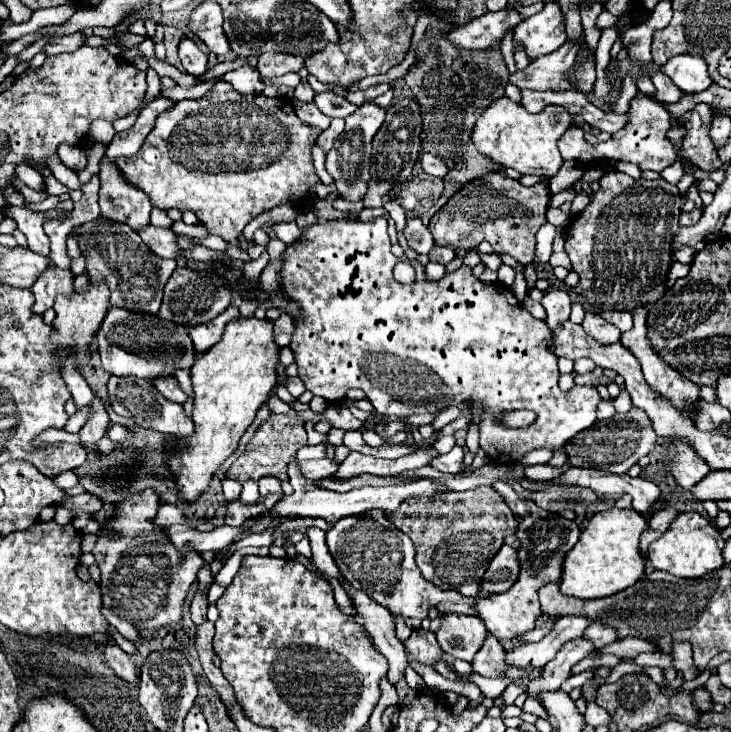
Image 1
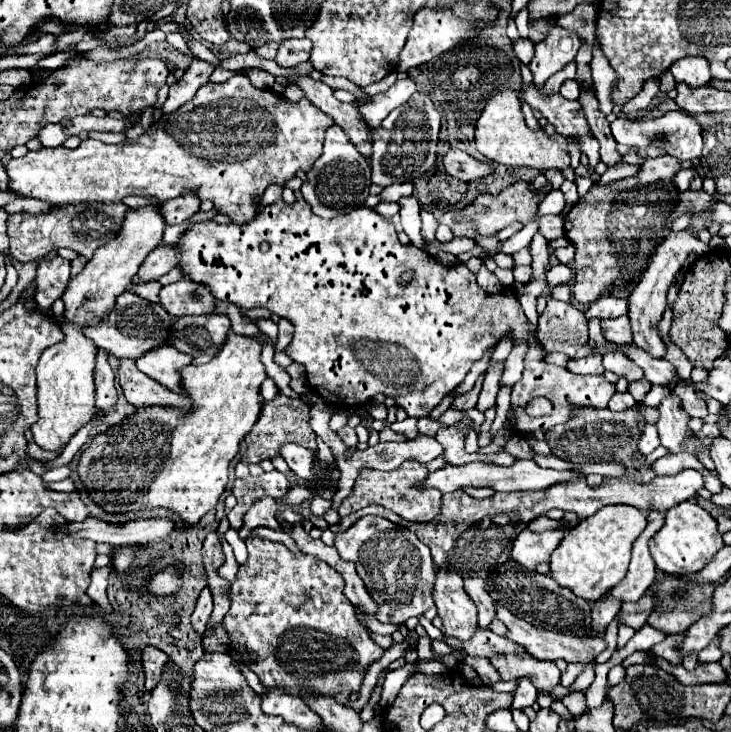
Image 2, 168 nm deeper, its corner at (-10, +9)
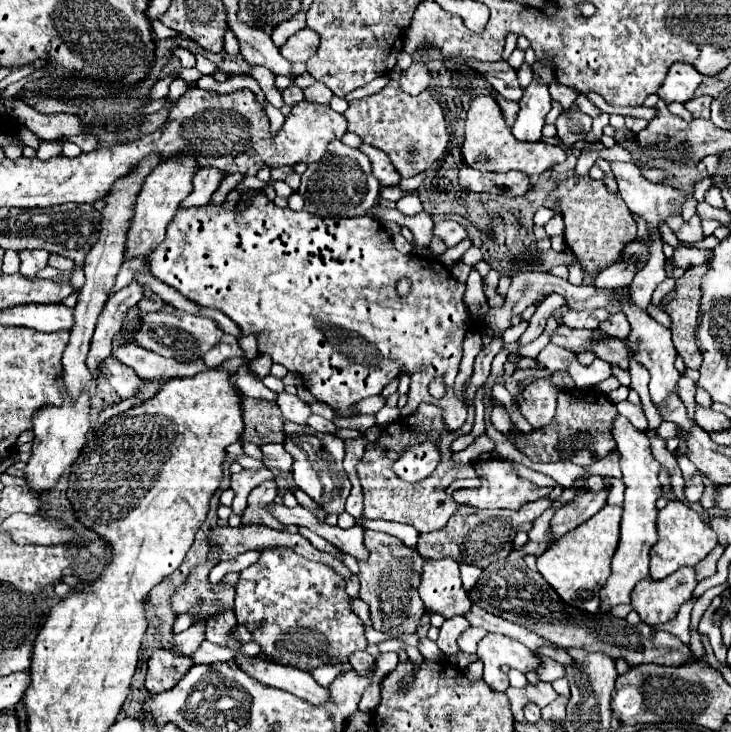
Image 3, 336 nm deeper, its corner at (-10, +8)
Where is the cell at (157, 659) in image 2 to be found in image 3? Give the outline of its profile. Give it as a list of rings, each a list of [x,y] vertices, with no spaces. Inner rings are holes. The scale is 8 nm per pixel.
[[[158,648],[152,652],[148,660],[146,674],[146,690],[150,694],[160,694],[172,688],[192,666],[192,660],[182,654],[172,654],[170,650]]]

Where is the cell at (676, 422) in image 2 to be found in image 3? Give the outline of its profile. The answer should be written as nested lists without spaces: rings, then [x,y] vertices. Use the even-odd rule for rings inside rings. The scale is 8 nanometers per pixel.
[[[628,296],[620,298],[622,304],[622,312],[628,316],[628,322],[632,324],[632,332],[630,332],[630,340],[638,340],[638,360],[648,368],[652,380],[650,380],[650,396],[652,402],[656,406],[656,410],[660,412],[660,406],[664,402],[664,398],[668,398],[668,394],[678,394],[678,380],[680,380],[680,372],[674,368],[674,358],[676,358],[676,348],[672,344],[670,338],[670,330],[660,326],[652,316],[648,316],[646,312],[638,310]]]

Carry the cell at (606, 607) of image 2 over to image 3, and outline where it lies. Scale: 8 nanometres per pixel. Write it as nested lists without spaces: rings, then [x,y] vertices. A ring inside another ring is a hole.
[[[616,416],[612,434],[614,434],[614,440],[616,440],[618,452],[620,452],[620,468],[624,474],[622,480],[626,484],[626,494],[624,494],[624,504],[622,504],[624,516],[620,522],[620,544],[618,544],[618,550],[610,564],[610,576],[600,590],[600,610],[602,612],[608,612],[610,608],[614,608],[622,602],[628,604],[632,588],[640,580],[650,576],[648,574],[648,552],[658,540],[656,500],[660,498],[660,492],[662,492],[662,486],[658,482],[660,464],[650,454],[650,440],[646,438],[646,434],[636,430],[624,416]]]

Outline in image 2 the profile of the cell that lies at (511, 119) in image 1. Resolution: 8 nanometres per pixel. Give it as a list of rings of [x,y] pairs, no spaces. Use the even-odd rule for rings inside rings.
[[[500,91],[486,101],[482,115],[476,121],[474,143],[478,153],[488,157],[494,163],[502,163],[506,167],[534,167],[540,171],[546,169],[566,169],[570,165],[568,141],[560,135],[544,137],[544,133],[534,133],[526,127],[524,115],[520,109],[518,95],[514,91]]]

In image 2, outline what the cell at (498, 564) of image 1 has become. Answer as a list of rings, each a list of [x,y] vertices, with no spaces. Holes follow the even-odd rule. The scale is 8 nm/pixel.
[[[562,519],[562,525],[558,529],[542,531],[542,533],[532,533],[532,531],[522,531],[512,549],[512,559],[524,565],[526,569],[536,569],[536,563],[548,561],[552,551],[560,545],[564,531],[568,529],[568,521]]]

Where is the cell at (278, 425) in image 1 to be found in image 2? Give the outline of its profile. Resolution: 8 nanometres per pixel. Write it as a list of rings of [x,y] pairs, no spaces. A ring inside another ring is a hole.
[[[278,393],[276,399],[266,401],[262,405],[256,425],[252,427],[252,431],[246,437],[248,447],[242,455],[242,463],[250,465],[250,463],[260,463],[262,459],[270,459],[270,457],[278,455],[278,449],[284,443],[298,443],[306,449],[316,449],[316,435],[312,433],[312,429],[308,425],[308,413],[310,413],[310,407],[302,399],[292,399],[282,393]]]

